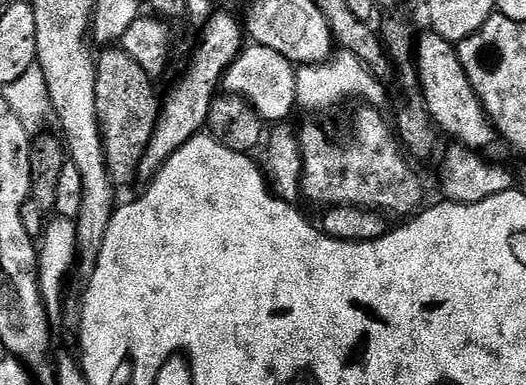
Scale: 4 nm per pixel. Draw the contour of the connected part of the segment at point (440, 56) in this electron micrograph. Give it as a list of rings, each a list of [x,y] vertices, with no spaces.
[[[427,30],[423,37],[420,35],[417,40],[417,71],[427,109],[434,117],[440,133],[447,135],[448,132],[456,145],[468,150],[484,150],[497,140],[495,125],[477,98],[452,41],[441,38],[434,30]]]

